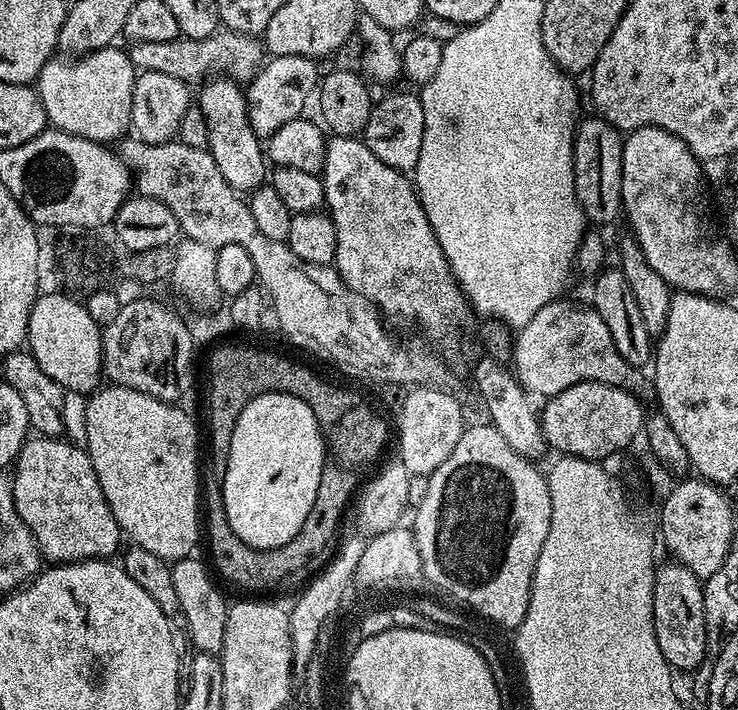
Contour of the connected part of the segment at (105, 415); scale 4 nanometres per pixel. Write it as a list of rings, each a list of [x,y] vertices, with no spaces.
[[[101,386],[87,397],[88,405],[84,408],[84,440],[90,462],[94,466],[94,474],[98,474],[98,482],[102,486],[102,494],[106,494],[106,502],[118,522],[121,533],[132,539],[131,543],[142,550],[150,550],[158,558],[175,562],[184,556],[193,555],[197,550],[196,543],[202,540],[202,472],[196,469],[196,424],[175,403],[159,400],[150,394],[142,394],[138,390],[119,386]]]

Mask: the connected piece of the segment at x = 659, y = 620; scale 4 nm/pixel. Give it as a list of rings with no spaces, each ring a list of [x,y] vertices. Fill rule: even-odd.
[[[675,562],[661,563],[654,574],[654,632],[658,648],[669,667],[693,671],[707,657],[709,640],[705,625],[701,577]]]

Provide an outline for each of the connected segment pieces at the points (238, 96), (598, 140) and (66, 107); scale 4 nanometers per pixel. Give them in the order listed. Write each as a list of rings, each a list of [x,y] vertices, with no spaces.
[[[212,78],[200,90],[198,107],[206,118],[207,150],[214,158],[214,162],[218,162],[218,170],[222,170],[222,178],[230,182],[232,189],[241,194],[251,194],[265,183],[266,152],[262,147],[261,137],[256,136],[250,126],[245,89],[235,80]]]
[[[592,114],[589,120],[581,119],[574,138],[574,190],[584,212],[585,221],[612,224],[621,219],[622,205],[622,154],[624,136],[610,122]]]
[[[109,46],[79,58],[56,59],[49,59],[34,81],[49,125],[87,140],[119,141],[132,126],[132,95],[138,75],[127,51]]]

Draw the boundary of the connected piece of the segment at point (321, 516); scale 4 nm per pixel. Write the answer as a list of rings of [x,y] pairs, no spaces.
[[[330,464],[324,468],[314,505],[310,506],[301,529],[294,538],[286,542],[285,546],[263,551],[261,548],[252,547],[242,541],[233,533],[233,527],[226,518],[225,502],[221,502],[220,520],[204,520],[204,536],[206,544],[208,540],[211,558],[209,561],[213,571],[240,588],[264,590],[290,574],[296,573],[322,553],[331,542],[348,502],[351,503],[352,497],[350,496],[356,484],[351,475],[353,473],[349,469],[338,464],[333,465]]]

